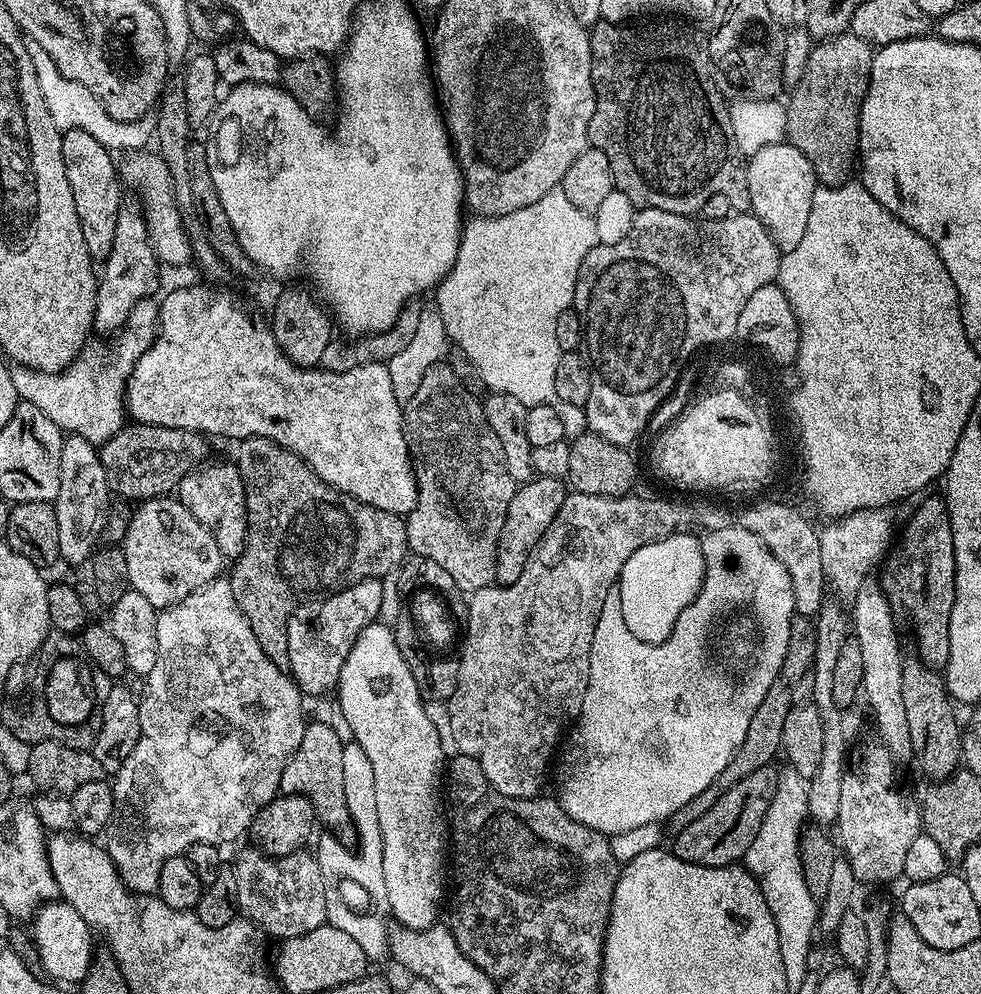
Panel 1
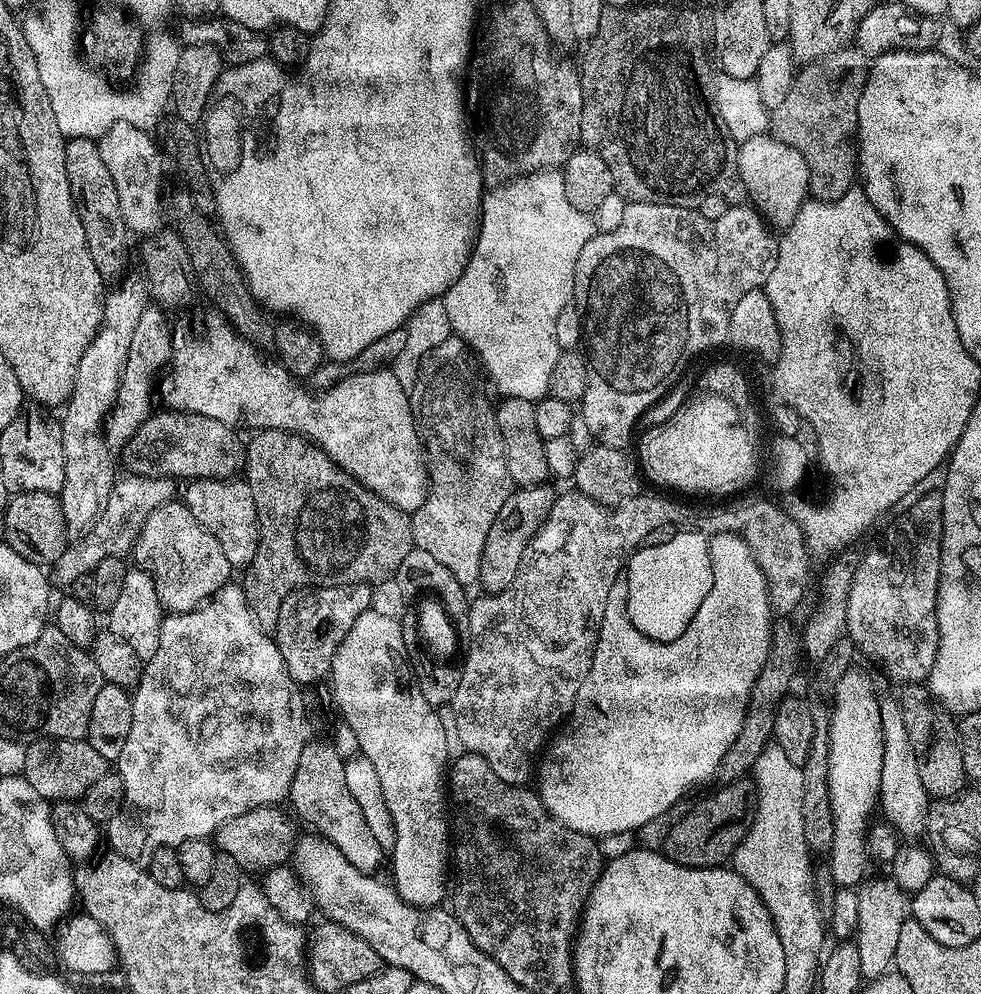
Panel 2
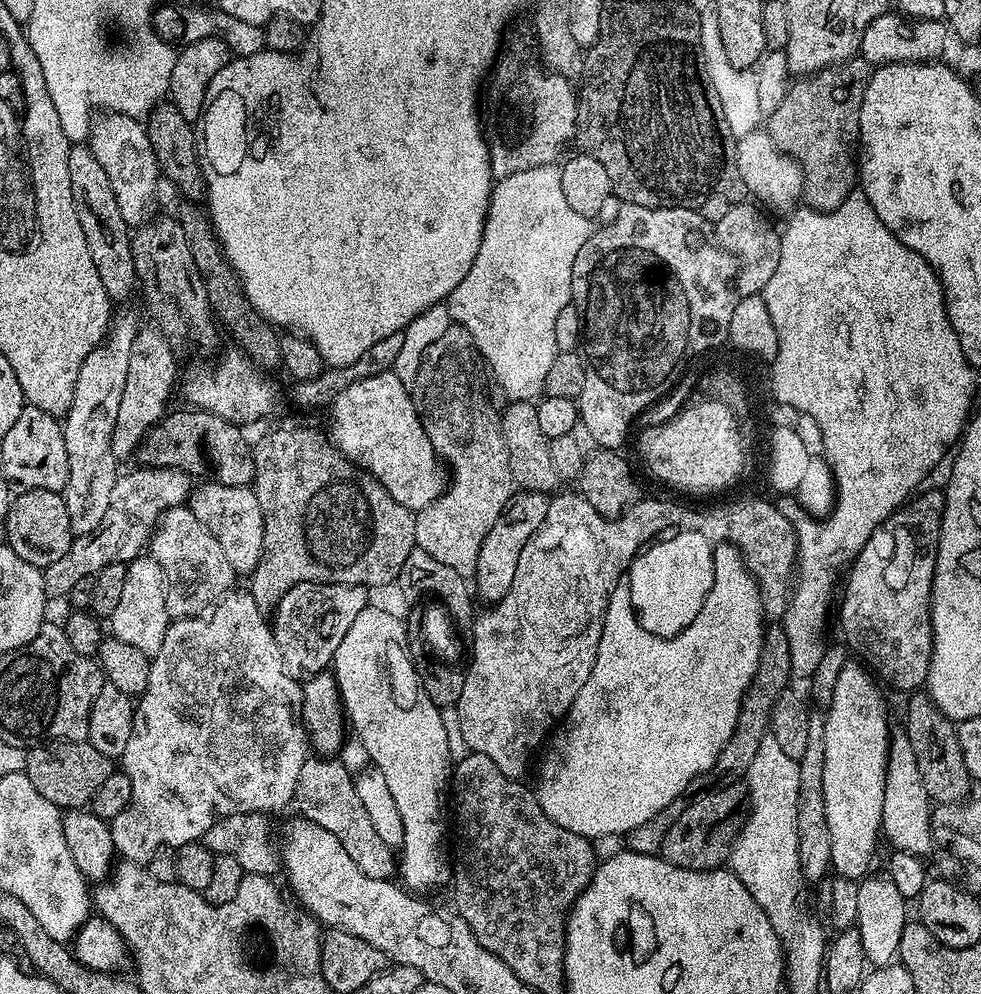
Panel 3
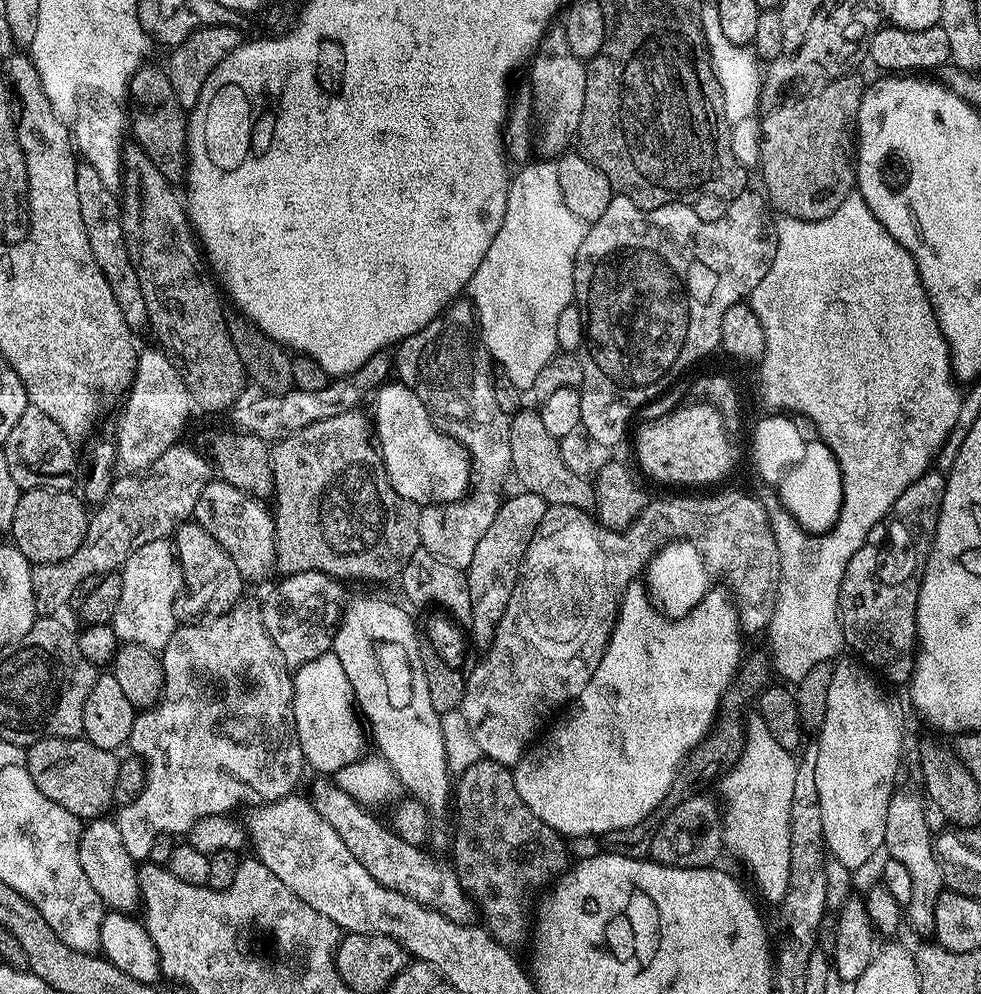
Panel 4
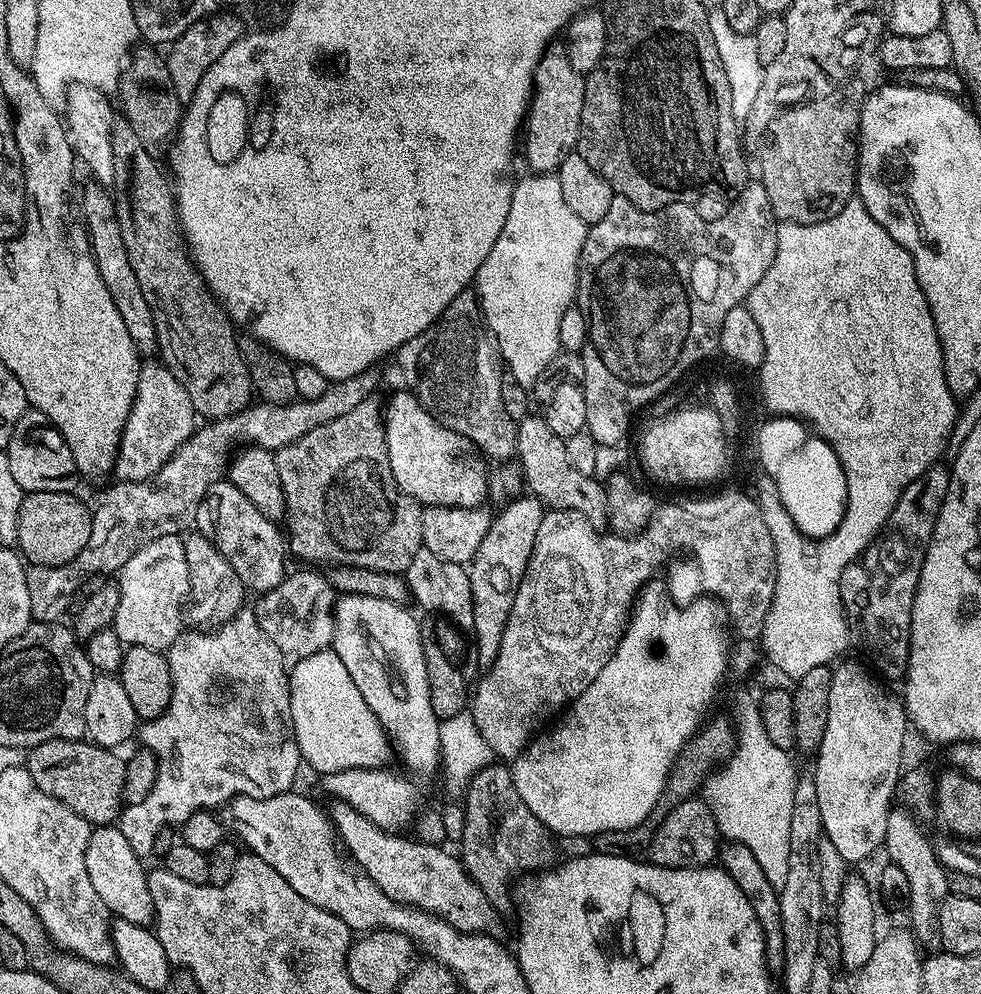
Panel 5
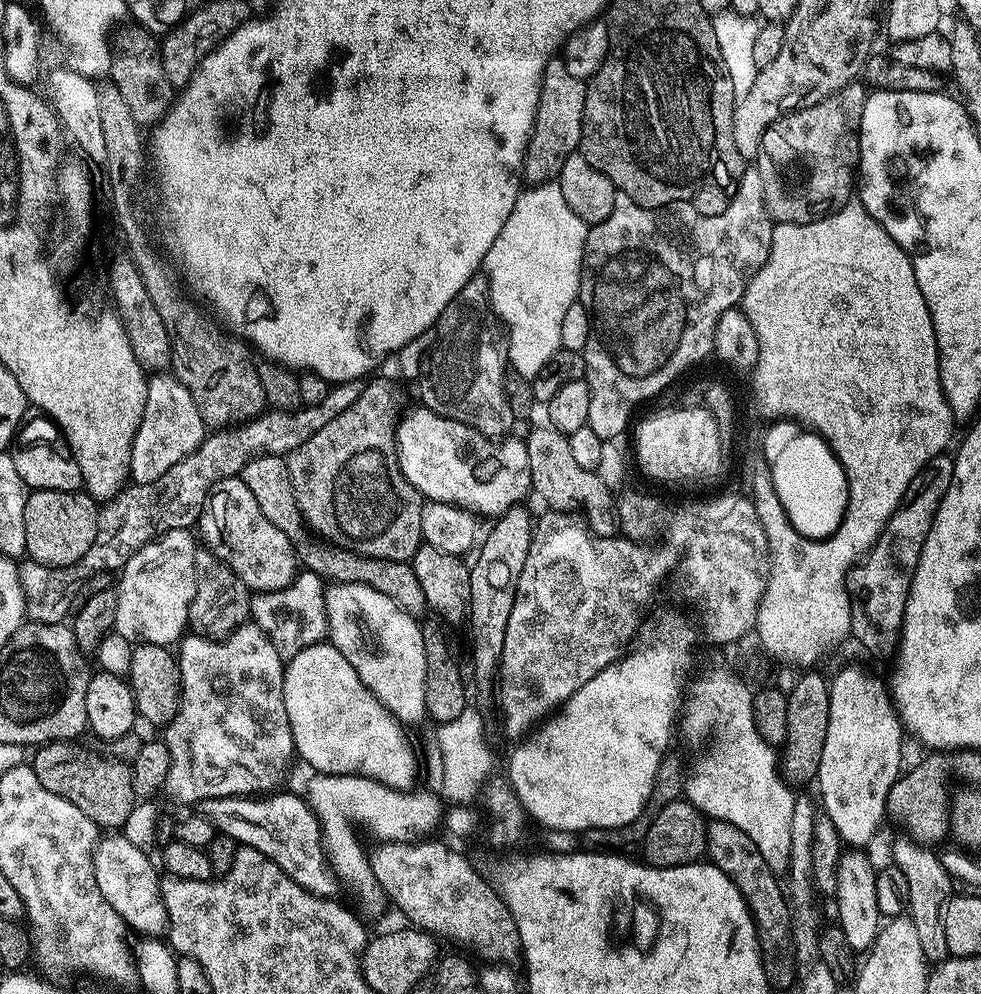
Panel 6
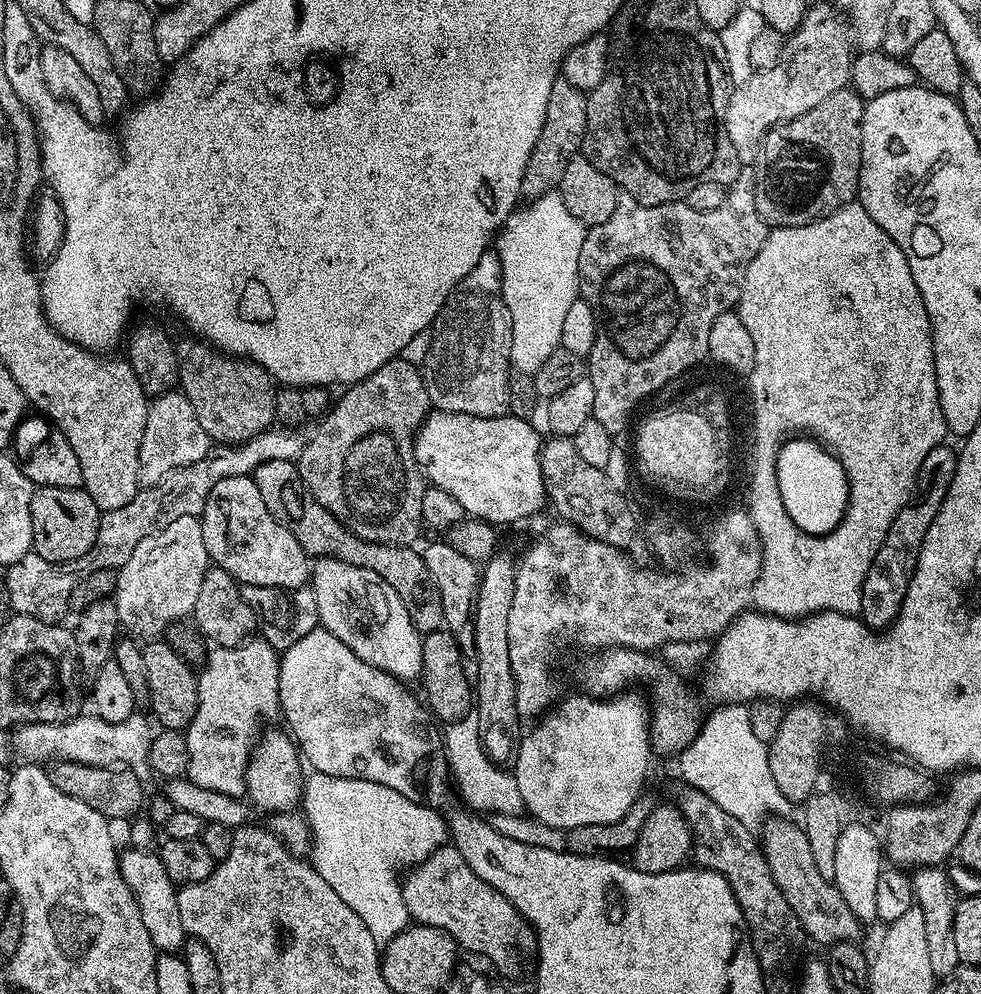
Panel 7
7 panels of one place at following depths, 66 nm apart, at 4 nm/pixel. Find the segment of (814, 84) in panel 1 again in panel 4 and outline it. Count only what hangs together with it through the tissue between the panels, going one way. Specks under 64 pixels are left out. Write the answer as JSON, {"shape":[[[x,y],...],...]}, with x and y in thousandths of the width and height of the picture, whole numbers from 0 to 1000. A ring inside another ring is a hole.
{"shape":[[[873,74],[856,76],[831,93],[800,100],[800,105],[776,120],[774,166],[779,169],[782,200],[792,214],[809,220],[840,220],[873,189],[873,124],[882,88]]]}

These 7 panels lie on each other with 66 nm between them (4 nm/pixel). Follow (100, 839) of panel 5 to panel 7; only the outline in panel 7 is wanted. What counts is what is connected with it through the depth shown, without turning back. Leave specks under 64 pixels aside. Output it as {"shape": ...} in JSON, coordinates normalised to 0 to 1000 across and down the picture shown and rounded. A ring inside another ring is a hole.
{"shape":[[[131,852],[129,856],[121,858],[122,878],[139,905],[141,915],[145,920],[145,928],[155,945],[155,951],[167,960],[182,959],[190,949],[190,939],[186,932],[186,924],[181,920],[180,890],[176,889],[169,879],[169,871],[165,871],[158,856],[137,852]]]}

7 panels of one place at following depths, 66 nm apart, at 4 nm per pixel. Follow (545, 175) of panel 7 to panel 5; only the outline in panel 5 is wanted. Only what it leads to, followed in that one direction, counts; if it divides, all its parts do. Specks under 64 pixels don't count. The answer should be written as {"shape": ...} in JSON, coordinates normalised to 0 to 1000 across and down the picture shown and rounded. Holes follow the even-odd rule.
{"shape":[[[560,50],[548,62],[540,108],[536,114],[538,138],[532,141],[534,157],[543,174],[566,174],[580,153],[586,150],[587,140],[591,138],[596,79],[596,73],[581,66],[581,58],[574,51]]]}

